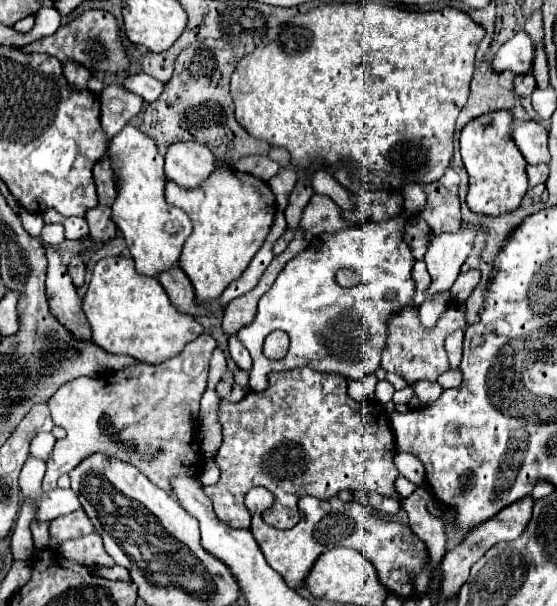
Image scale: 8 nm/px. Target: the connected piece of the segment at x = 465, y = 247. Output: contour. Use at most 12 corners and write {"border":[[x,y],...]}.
{"border":[[480,227],[434,235],[426,299],[454,285]]}

